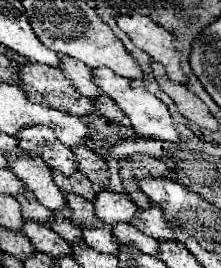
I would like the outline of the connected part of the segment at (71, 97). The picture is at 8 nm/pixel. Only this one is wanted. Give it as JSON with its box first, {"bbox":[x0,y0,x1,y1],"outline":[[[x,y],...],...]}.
{"bbox":[18,63,94,117],"outline":[[[40,63],[18,65],[18,85],[32,99],[32,103],[40,103],[76,117],[94,113],[90,99],[84,99],[64,77],[58,67],[48,67]]]}

